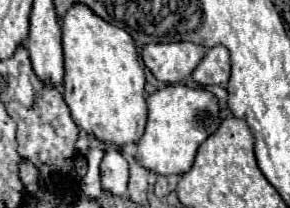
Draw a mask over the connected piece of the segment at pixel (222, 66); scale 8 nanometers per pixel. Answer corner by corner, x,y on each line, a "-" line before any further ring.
222,45
208,49
202,63
192,73
194,83
202,87
226,85
228,77
230,77
230,57
228,57
228,49

